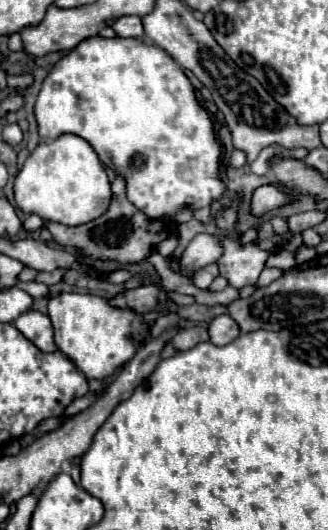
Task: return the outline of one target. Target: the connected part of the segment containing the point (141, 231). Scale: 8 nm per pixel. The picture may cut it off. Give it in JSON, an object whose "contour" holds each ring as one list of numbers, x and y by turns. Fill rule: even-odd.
{"contour":[[117,177,111,183,111,205,109,209,95,221,79,227,65,227,59,223,47,223,47,229,51,231,53,239,63,245,63,247,77,247,89,257,99,257,99,259,115,259,119,263,135,263,145,259,159,241,163,241,169,233,169,227,165,221,153,221,145,217,141,211,137,211,125,197,125,181]]}

